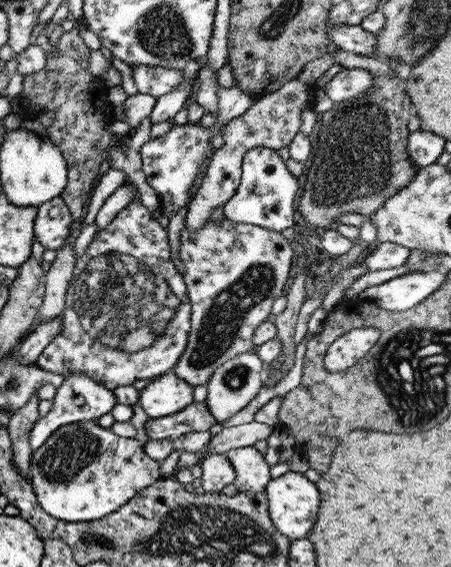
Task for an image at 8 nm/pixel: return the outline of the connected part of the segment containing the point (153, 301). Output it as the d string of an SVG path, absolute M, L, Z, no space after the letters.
M139 197L119 212L105 230L97 232L83 256L76 261L67 287L61 332L37 357L36 364L57 375L87 373L99 385L115 390L139 379L170 373L187 347L191 327L191 302L184 277L171 258L169 235Z

